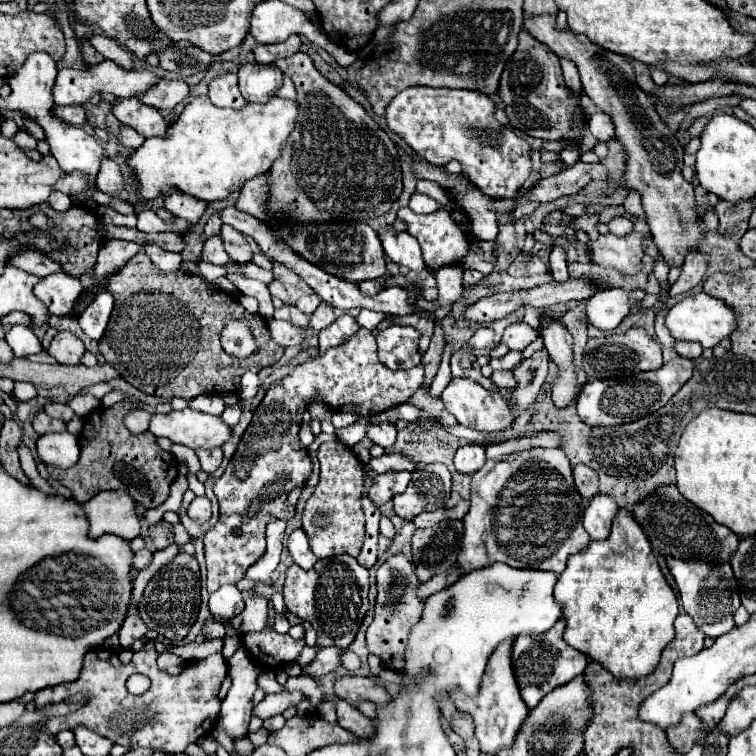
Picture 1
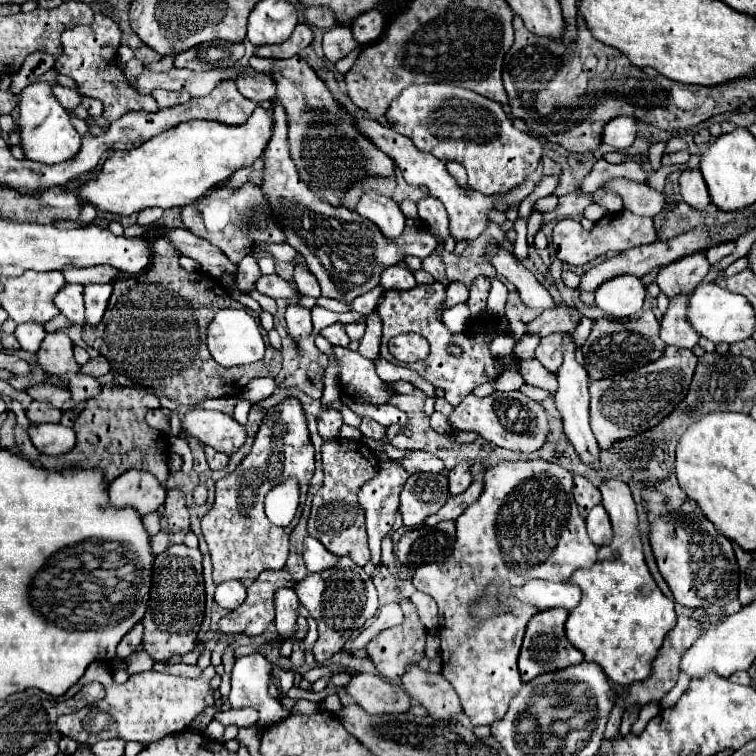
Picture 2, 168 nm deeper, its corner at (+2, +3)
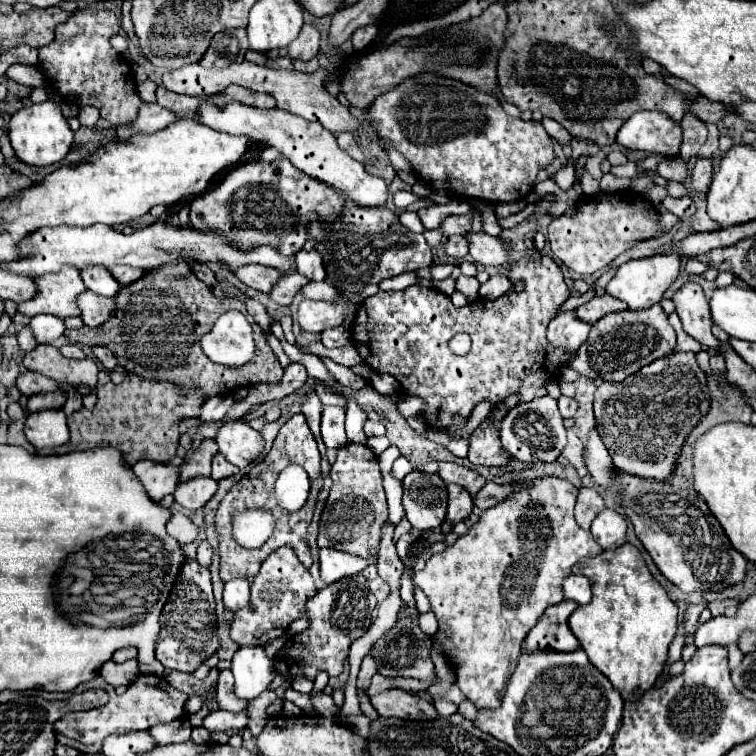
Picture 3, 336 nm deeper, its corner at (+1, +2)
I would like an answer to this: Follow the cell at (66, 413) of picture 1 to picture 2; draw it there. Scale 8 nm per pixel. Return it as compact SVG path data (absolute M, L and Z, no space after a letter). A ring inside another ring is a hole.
M44 382L44 384L36 384L36 386L30 386L26 390L34 400L38 402L48 402L52 404L54 408L64 408L64 404L70 400L70 392L64 390L64 388L58 388L50 382Z

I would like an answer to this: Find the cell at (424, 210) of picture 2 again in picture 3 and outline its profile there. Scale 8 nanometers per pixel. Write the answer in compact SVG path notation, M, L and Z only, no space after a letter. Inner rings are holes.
M451 215L447 217L441 227L445 237L451 237L451 235L461 235L461 233L469 233L471 231L471 215Z

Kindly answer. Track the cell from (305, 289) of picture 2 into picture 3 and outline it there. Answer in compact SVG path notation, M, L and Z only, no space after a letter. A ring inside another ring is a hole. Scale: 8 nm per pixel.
M299 251L295 255L297 261L297 271L309 277L311 281L323 281L325 279L325 267L323 267L323 257L319 251Z

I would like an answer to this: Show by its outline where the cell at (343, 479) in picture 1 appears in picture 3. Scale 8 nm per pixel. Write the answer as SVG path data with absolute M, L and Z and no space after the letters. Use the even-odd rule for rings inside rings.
M349 443L341 447L337 453L337 461L331 465L331 479L333 479L333 487L331 487L327 505L321 515L321 527L319 527L319 539L317 539L319 547L345 551L357 557L375 555L379 549L379 541L381 541L381 527L387 521L387 499L385 499L381 471L379 471L375 453L367 445L357 445L357 443Z

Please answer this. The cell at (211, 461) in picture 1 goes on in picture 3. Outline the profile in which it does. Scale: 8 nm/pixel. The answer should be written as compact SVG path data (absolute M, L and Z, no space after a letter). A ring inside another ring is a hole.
M217 453L215 457L213 457L213 479L215 481L219 481L219 479L225 479L225 477L231 477L231 475L235 475L239 471L239 467L235 467L233 463L229 463L221 453Z

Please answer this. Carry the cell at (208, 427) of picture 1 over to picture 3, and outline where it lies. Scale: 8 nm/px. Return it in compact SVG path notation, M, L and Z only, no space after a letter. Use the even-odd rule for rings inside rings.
M231 421L223 425L215 441L219 445L219 453L239 469L245 469L249 463L257 461L265 449L265 439L261 433L243 421Z

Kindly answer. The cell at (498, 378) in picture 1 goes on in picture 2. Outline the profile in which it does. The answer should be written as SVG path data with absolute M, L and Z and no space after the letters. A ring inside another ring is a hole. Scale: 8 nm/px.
M520 360L520 374L530 386L538 386L548 392L556 390L556 376L546 372L546 368L538 360Z

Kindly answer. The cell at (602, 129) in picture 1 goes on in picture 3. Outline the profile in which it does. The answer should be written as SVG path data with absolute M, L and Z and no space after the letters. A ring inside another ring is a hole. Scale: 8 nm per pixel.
M637 111L619 129L617 143L627 149L675 157L679 155L681 135L683 135L681 125L673 121L667 113Z

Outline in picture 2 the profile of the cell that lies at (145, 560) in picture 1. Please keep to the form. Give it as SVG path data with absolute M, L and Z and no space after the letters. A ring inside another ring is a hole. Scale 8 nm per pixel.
M158 532L158 534L150 540L150 546L152 546L152 554L160 554L160 552L164 552L164 550L170 546L168 534L166 534L166 532Z

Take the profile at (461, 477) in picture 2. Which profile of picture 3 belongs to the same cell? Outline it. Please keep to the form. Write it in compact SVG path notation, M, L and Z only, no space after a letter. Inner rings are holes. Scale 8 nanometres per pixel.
M449 483L447 491L449 491L449 509L447 509L447 519L441 527L445 535L449 535L453 527L459 521L465 521L473 511L473 499L469 497L469 493L465 493L465 489L461 489L455 483Z

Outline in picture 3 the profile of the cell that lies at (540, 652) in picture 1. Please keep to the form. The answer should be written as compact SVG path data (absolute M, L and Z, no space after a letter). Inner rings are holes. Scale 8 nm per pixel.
M561 601L545 609L537 625L529 631L525 639L525 649L555 649L555 651L573 651L579 649L579 641L569 629L569 615L577 609L577 601Z

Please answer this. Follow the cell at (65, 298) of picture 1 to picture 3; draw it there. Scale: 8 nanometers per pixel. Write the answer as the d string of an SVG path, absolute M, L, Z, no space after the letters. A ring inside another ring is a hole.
M91 291L81 293L77 303L81 305L81 319L89 327L103 325L109 319L109 315L117 309L117 303L113 297L101 297Z

